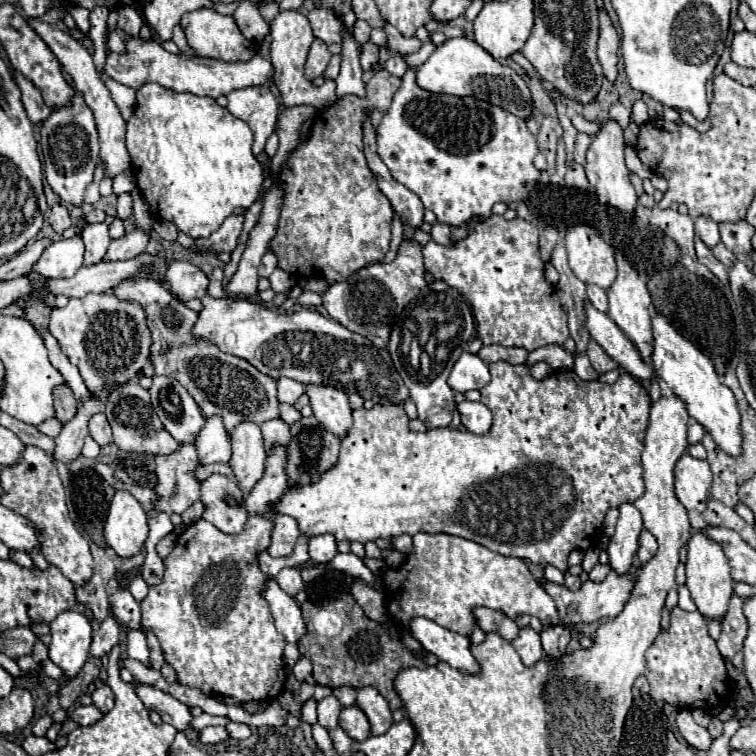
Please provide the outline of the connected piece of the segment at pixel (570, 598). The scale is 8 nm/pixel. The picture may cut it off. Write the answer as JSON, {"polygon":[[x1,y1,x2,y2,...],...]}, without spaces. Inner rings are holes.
{"polygon":[[613,571,607,575,605,581,601,583,593,583,593,581,585,581,581,585,579,591,569,591,565,585,557,585,557,583,551,583,547,579,541,581,541,587,551,595,551,599,555,601,557,605,557,611,559,611,559,619,563,625,577,625,577,623,593,623,593,621,599,621,601,617,615,617,619,615,619,611,623,609,623,603,627,601,627,595,631,593,631,587,633,587,633,579,631,579,631,573,625,573,625,575,615,575]]}

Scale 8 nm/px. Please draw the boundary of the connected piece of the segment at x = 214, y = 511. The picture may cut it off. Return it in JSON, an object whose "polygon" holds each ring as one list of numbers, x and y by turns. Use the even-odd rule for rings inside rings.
{"polygon":[[211,475,205,481,201,481,201,503,205,505,203,519,213,523,223,533,241,533,249,515,243,505,227,505,225,495,243,499,243,493,237,487,237,483,225,475]]}

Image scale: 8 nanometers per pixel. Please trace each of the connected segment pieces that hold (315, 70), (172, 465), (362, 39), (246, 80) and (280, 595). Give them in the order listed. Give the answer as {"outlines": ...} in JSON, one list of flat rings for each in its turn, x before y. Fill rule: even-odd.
{"outlines":[[[315,39,311,43,311,49,309,49,309,57,307,57,307,63,305,63,305,77,309,81,313,81,315,77,321,77,327,69,331,61,331,53,327,49,327,45,321,41,321,39]],[[181,443,177,451,169,453,169,455,157,455,155,457,155,475,157,475,157,485,155,485,155,493,157,499,151,501,151,507,147,511,147,515,151,517,151,509,161,511,161,513,177,513,181,515,187,507,191,507,195,501,199,501,199,479,195,477,195,471,199,467,199,459,197,459,197,447,195,443]],[[357,21,355,27,353,27,353,37,357,43,367,43,369,41,369,33,371,33,371,27,365,23,365,21]],[[131,37,125,41,123,53,109,53,103,75,109,79,115,79,121,85,127,85,131,89,139,89,145,83,159,83,161,87,173,89,173,91,187,91,193,95,207,95,207,97,221,97,229,95,235,89,251,87,251,85,263,85,273,75,273,67,267,59,261,55,253,55,249,61,239,63,225,63,219,59,205,59,205,57,191,57,191,55,173,55,167,53,157,41]],[[267,579,261,591,263,599,269,603,275,627,289,643,297,643,297,639,305,633,305,623,301,617,301,609,293,597,289,597,275,579]]]}

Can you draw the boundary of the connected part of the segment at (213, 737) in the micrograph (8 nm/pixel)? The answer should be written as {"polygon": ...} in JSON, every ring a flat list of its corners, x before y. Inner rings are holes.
{"polygon":[[205,727,203,731,199,731,199,743,209,745,209,743,221,743,225,741,229,735,225,731,225,727]]}

